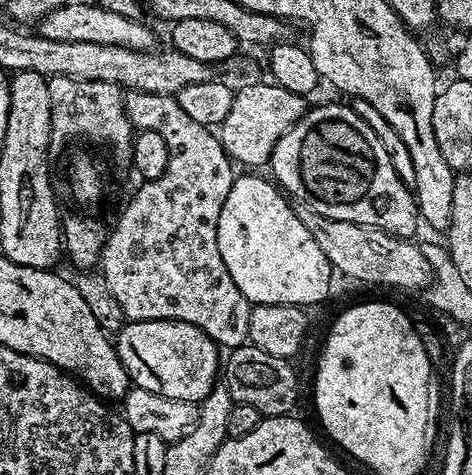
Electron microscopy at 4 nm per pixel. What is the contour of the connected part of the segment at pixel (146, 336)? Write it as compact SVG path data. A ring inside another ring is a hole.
M170 320L129 321L115 335L114 345L132 386L174 400L203 402L222 374L221 347L194 324Z

